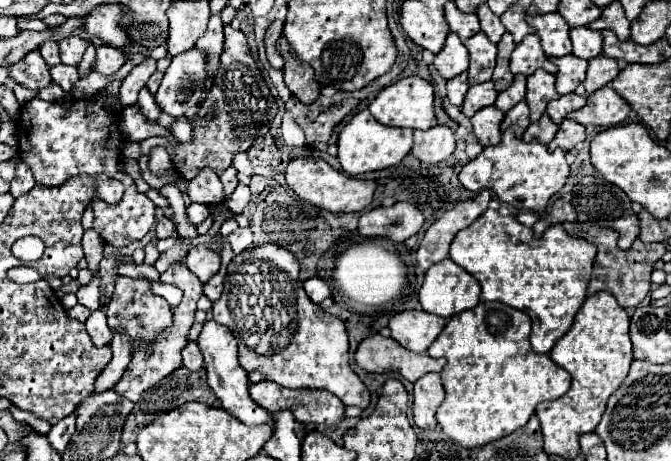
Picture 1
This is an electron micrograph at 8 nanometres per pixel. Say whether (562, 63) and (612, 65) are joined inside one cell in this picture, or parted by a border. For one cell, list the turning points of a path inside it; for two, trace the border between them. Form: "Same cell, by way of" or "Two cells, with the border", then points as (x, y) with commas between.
Two cells, with the border (575, 93), (575, 90), (579, 87), (579, 84), (581, 84), (581, 82), (583, 82), (583, 80), (585, 80), (586, 78), (588, 61)

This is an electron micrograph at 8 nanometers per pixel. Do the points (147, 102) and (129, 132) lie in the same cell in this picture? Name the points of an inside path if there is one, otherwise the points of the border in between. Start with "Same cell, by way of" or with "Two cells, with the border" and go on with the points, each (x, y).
Two cells, with the border (138, 103), (141, 107), (141, 112), (147, 117), (147, 120), (149, 122), (152, 122), (153, 124), (157, 123)

